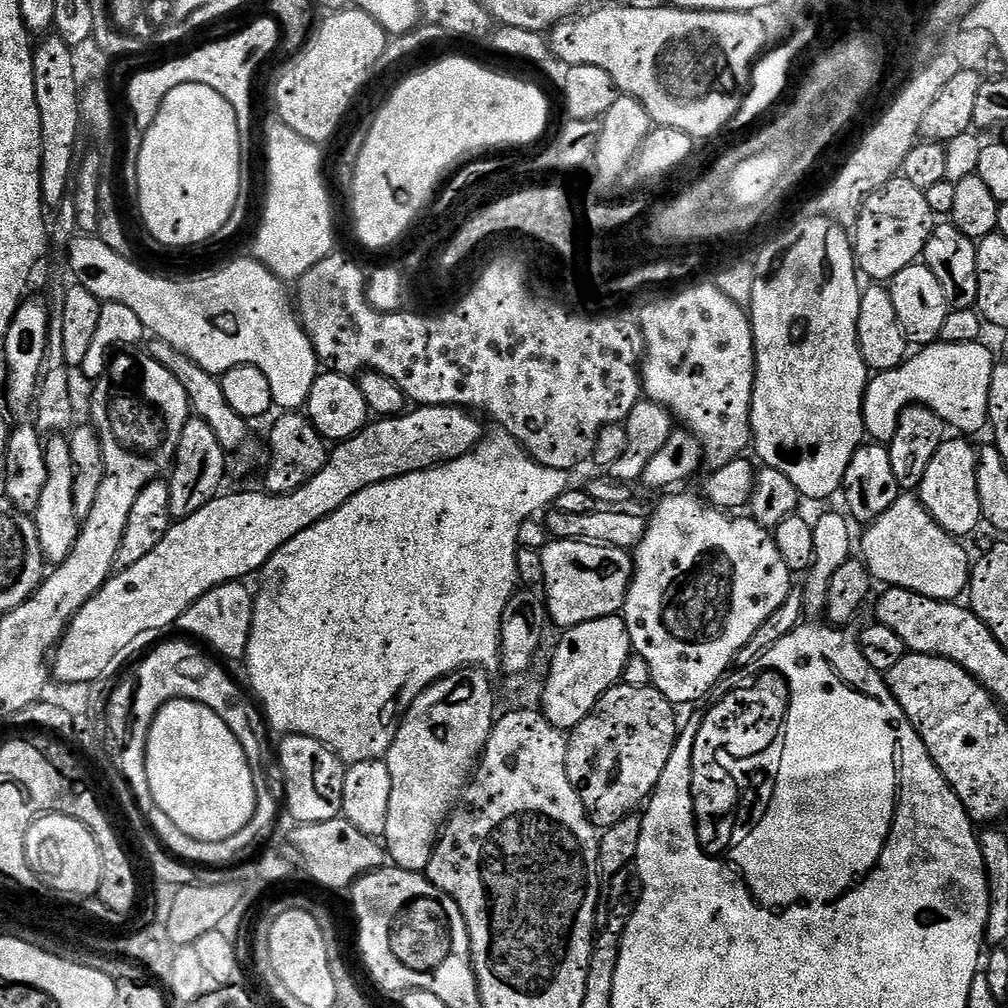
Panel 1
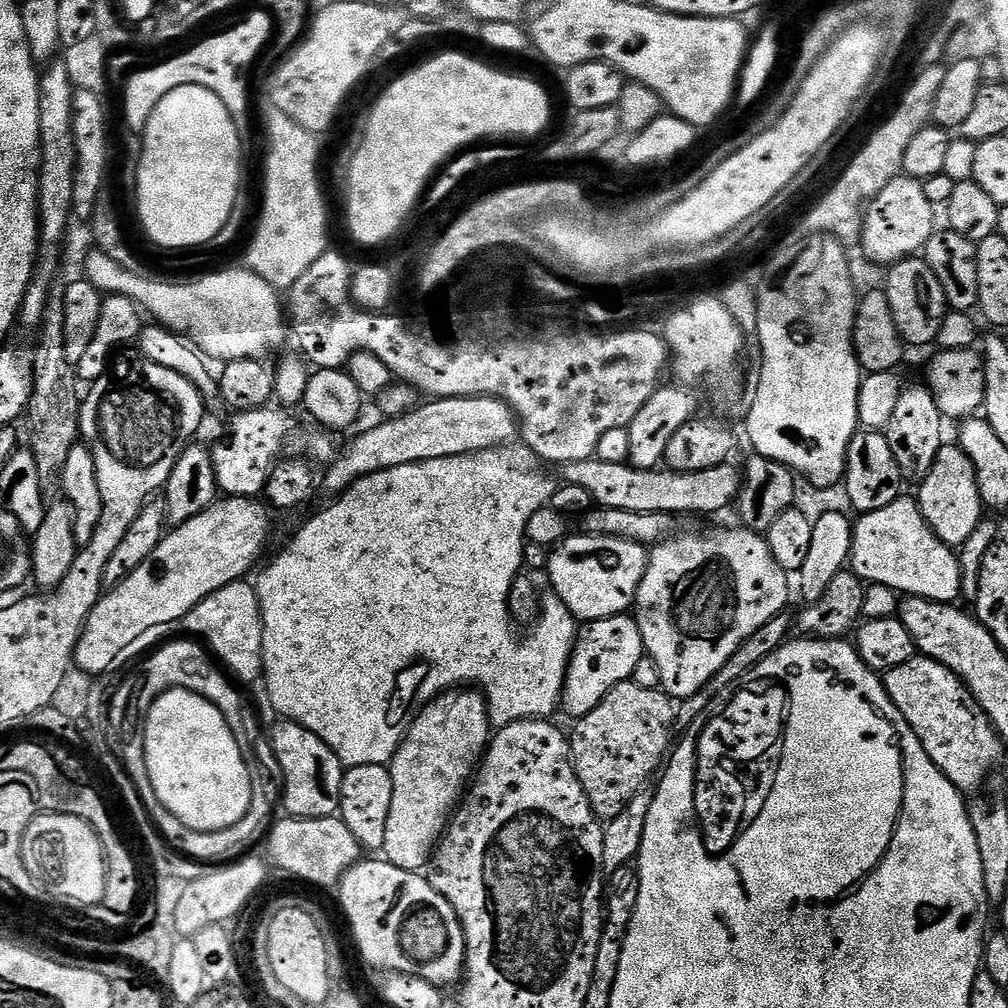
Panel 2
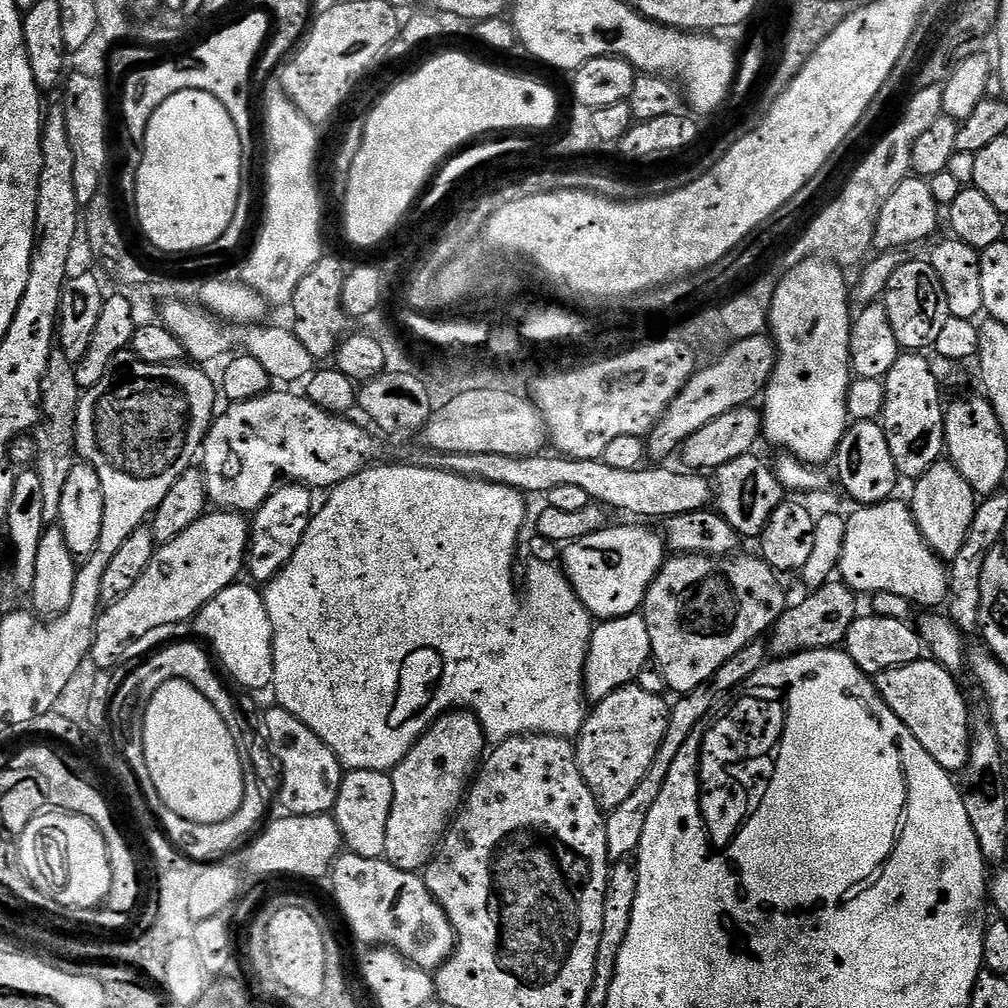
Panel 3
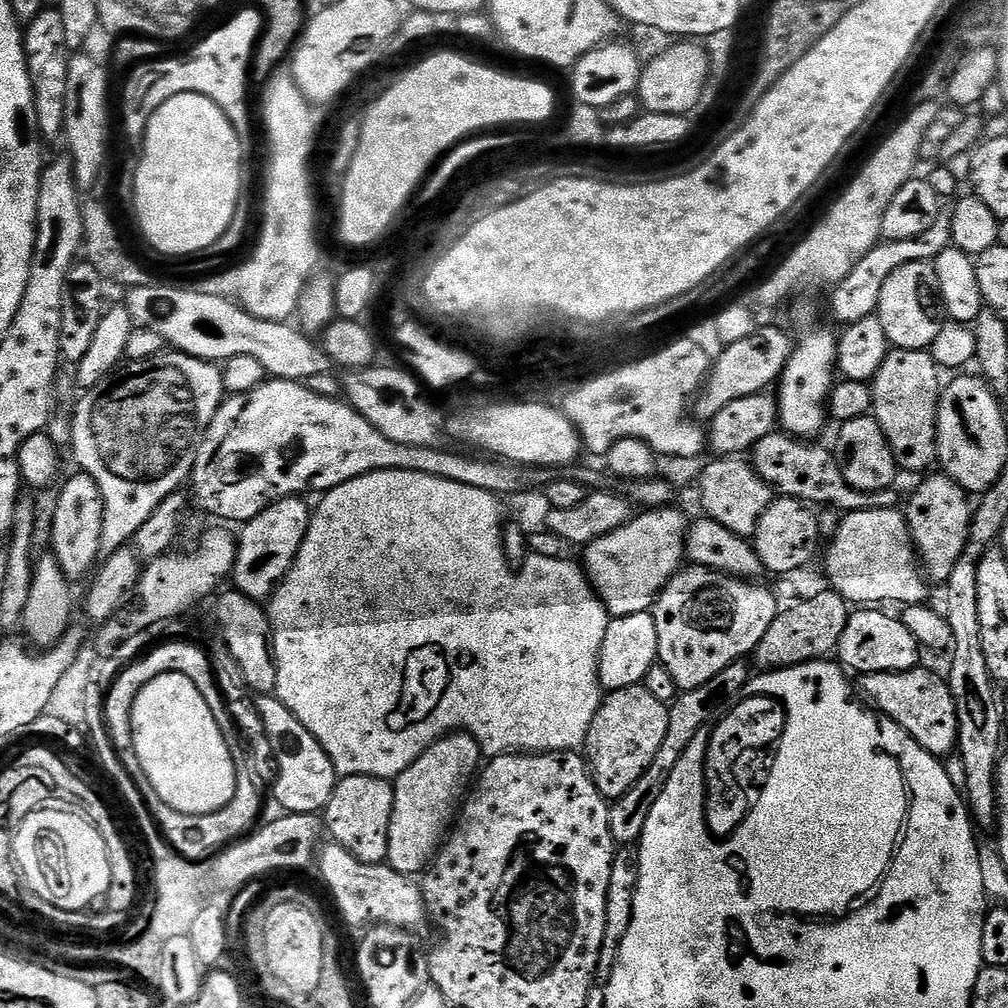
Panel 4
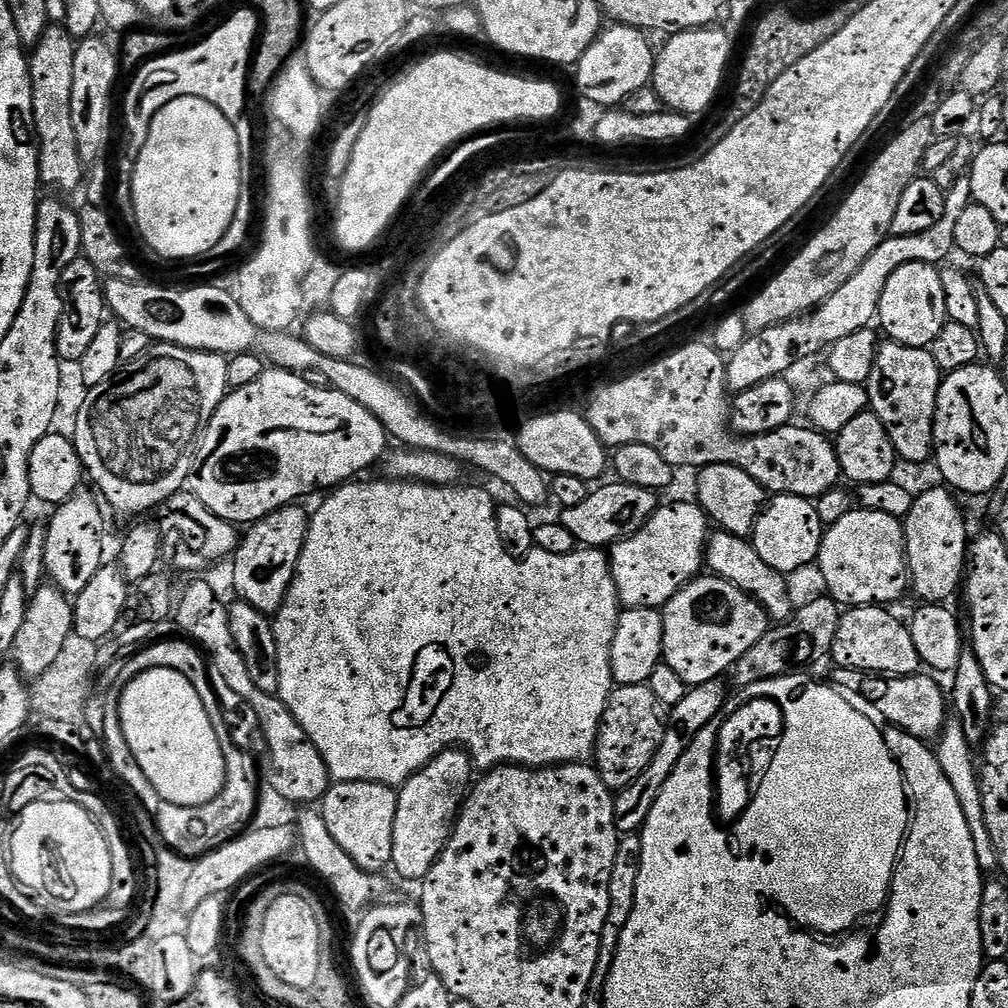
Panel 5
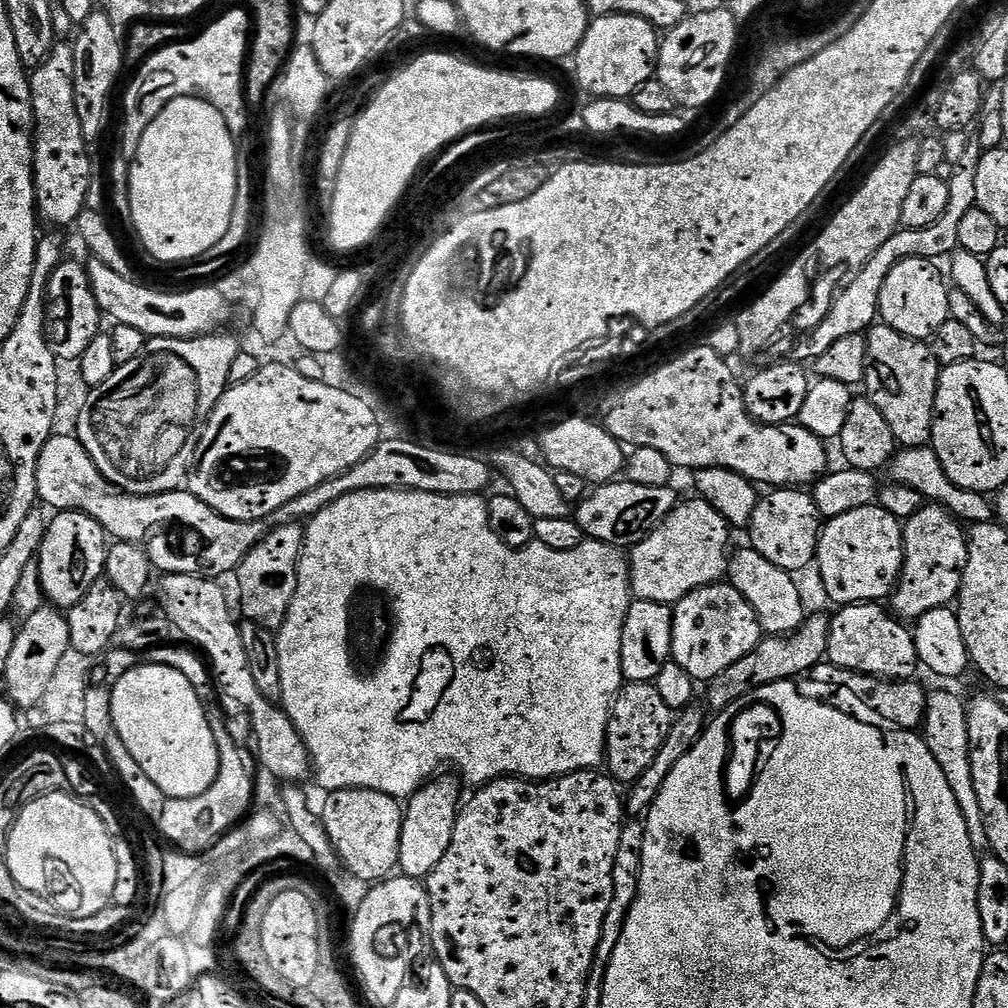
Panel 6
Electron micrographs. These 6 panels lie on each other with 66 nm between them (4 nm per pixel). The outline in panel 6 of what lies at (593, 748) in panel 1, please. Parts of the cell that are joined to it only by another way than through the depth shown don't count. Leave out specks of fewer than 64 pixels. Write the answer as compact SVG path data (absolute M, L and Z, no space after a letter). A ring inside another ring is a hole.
M625 683L612 703L606 742L604 743L604 758L607 775L621 785L630 786L654 762L658 750L662 750L662 742L666 742L666 734L670 734L670 726L674 719L674 709L666 706L655 683L634 684Z

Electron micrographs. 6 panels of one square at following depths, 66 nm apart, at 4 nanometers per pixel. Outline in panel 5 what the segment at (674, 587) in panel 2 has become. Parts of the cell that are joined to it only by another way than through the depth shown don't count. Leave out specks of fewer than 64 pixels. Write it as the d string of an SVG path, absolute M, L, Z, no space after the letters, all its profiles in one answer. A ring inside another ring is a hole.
M701 574L689 582L662 609L664 617L664 658L663 663L669 664L689 686L721 679L729 670L735 669L738 658L762 638L770 627L770 617L763 605L728 580L713 574Z

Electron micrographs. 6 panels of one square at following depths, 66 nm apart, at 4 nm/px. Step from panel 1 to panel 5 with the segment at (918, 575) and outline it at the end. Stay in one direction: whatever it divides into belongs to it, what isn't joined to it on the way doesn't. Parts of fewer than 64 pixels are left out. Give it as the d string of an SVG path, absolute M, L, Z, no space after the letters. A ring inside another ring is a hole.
M860 508L827 525L818 565L825 578L827 595L841 606L892 606L892 603L910 588L908 555L904 552L904 526L897 517Z

